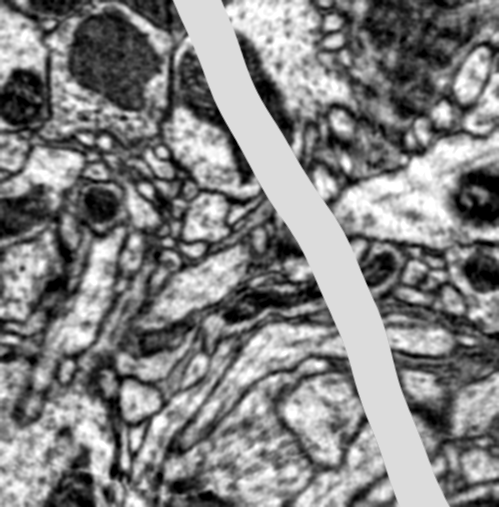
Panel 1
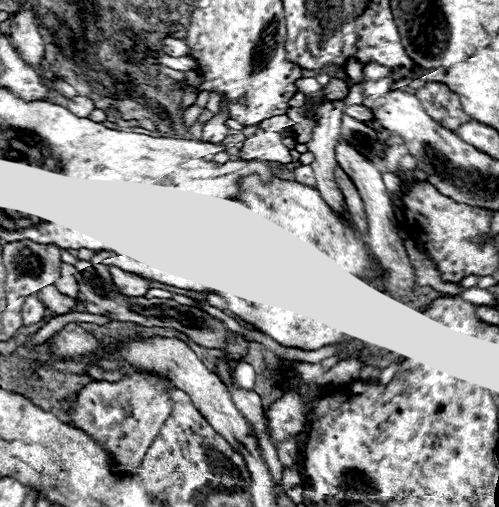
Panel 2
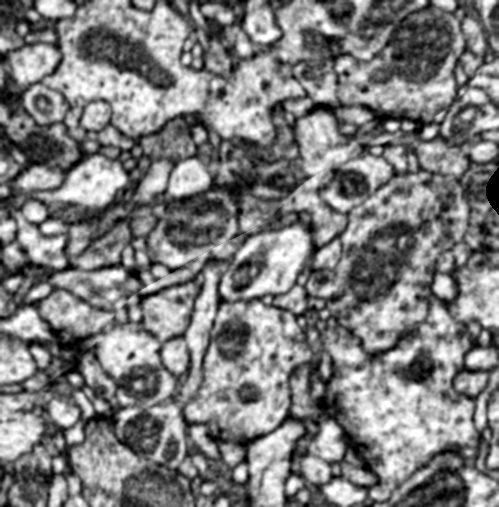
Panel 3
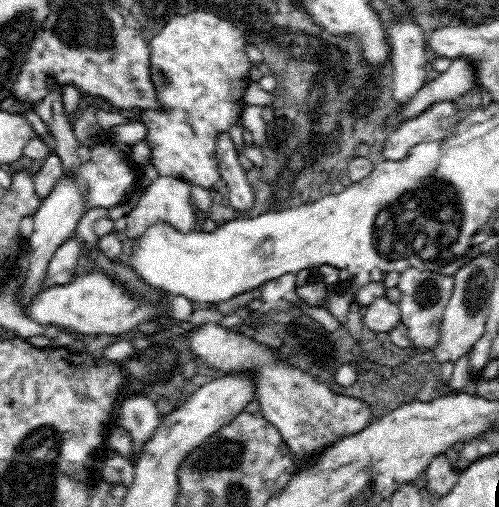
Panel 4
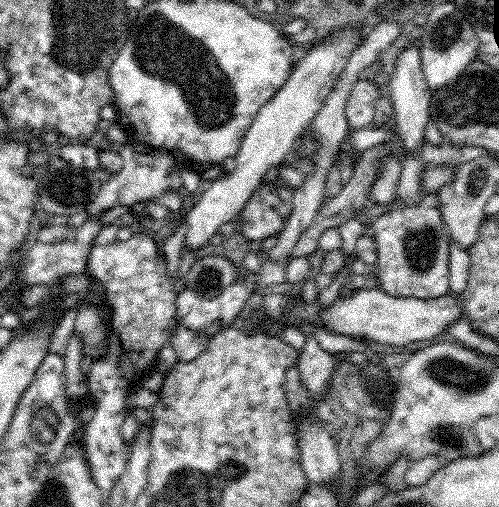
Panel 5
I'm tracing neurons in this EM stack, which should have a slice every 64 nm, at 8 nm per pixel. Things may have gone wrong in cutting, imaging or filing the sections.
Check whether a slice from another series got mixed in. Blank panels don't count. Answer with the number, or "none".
3

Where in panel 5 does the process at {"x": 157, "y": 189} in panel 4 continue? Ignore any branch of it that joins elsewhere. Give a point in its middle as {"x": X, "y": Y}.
{"x": 173, "y": 202}

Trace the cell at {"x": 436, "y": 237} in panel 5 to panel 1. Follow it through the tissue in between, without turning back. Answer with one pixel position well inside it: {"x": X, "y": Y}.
{"x": 483, "y": 278}

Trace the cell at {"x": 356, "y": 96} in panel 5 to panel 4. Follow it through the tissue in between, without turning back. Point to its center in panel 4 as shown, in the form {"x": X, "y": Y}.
{"x": 360, "y": 169}

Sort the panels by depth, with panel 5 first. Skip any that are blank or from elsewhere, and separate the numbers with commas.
5, 1, 2, 4

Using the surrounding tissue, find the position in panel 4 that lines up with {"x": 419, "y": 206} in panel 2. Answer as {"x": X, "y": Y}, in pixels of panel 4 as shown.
{"x": 2, "y": 239}

